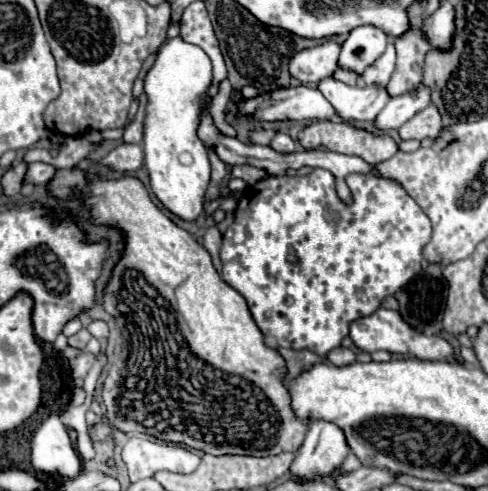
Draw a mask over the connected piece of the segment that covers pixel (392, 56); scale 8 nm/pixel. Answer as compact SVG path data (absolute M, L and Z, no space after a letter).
M392 39L388 41L386 51L370 65L364 69L362 77L366 83L378 83L378 85L386 85L392 77L392 69L396 67L396 49L392 45Z

